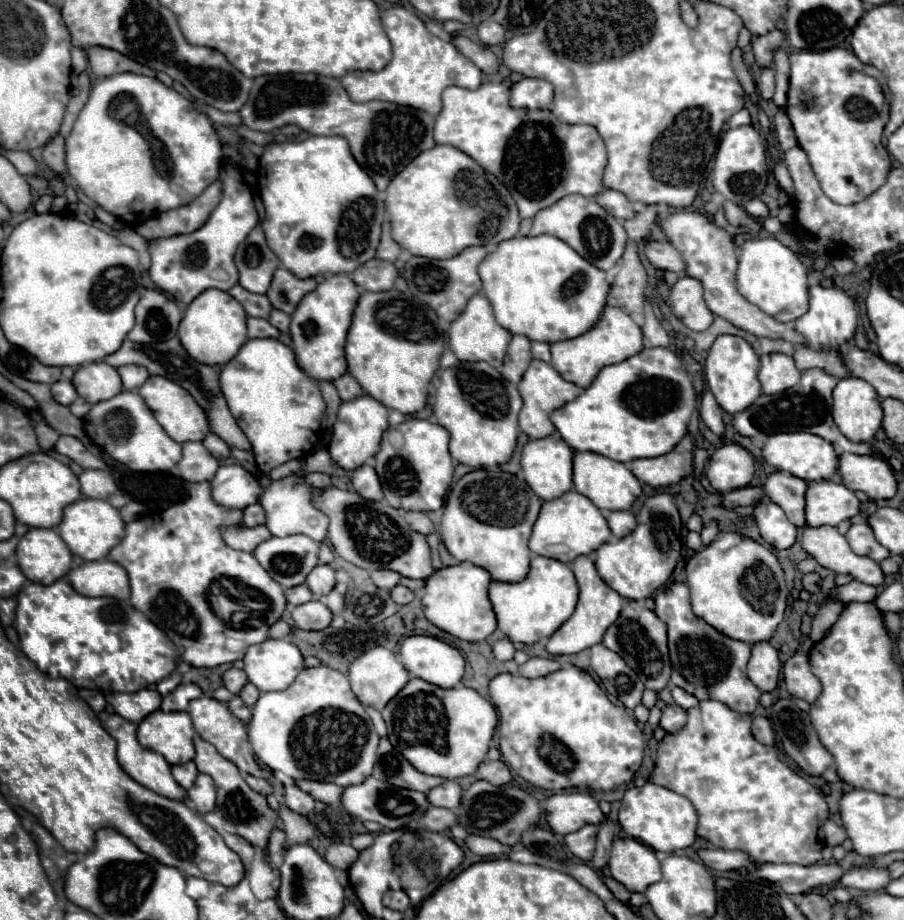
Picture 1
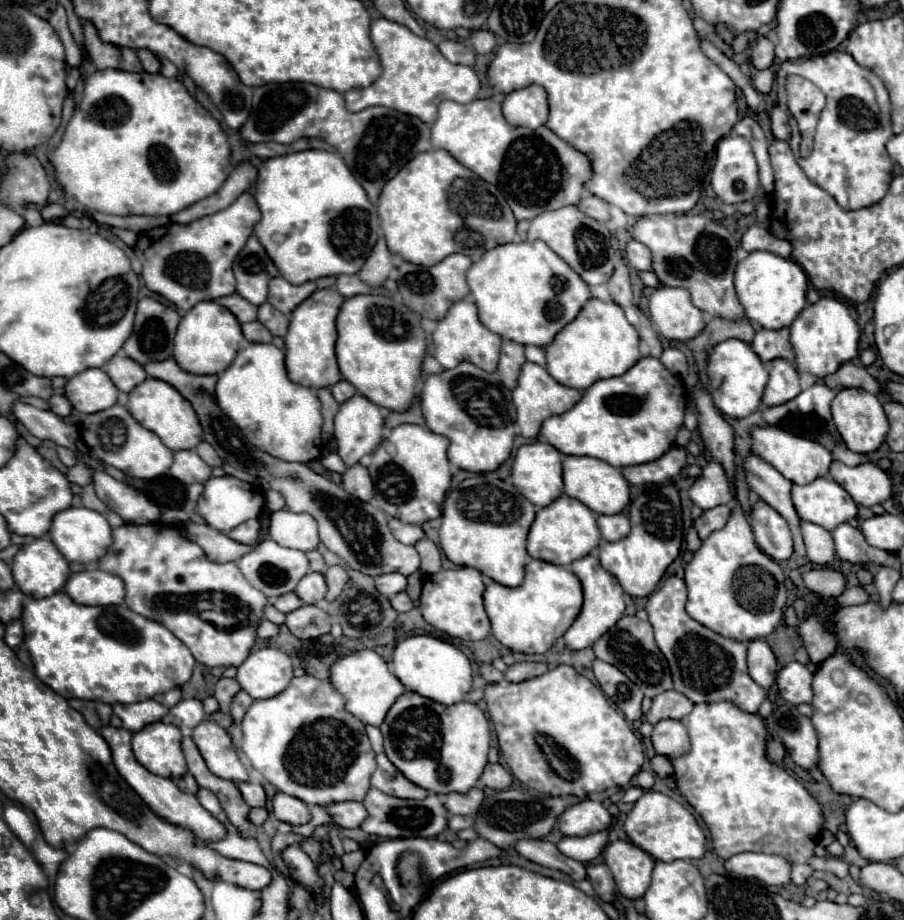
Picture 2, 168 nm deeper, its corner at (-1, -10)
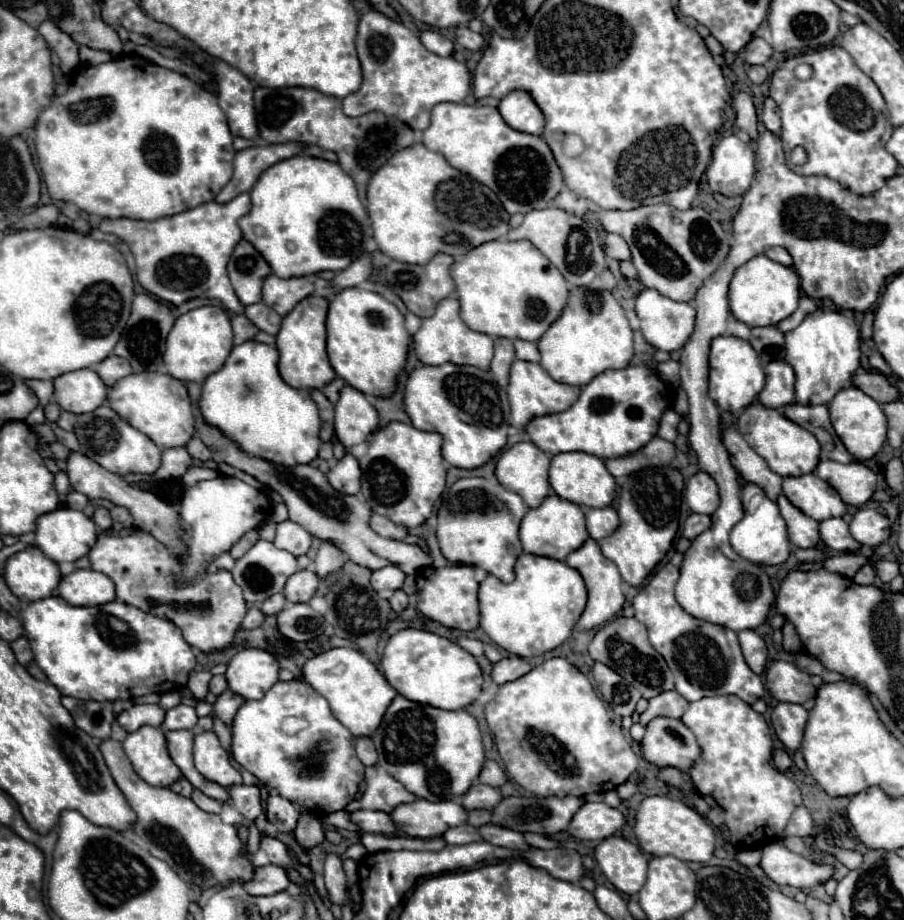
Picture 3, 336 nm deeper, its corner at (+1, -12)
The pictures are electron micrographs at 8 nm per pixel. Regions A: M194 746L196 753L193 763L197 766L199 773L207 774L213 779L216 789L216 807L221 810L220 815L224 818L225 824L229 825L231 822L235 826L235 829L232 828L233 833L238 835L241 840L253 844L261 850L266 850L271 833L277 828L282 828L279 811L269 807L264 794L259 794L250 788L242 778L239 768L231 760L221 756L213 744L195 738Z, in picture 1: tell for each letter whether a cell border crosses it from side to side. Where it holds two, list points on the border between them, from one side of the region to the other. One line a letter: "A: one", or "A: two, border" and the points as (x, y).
A: one

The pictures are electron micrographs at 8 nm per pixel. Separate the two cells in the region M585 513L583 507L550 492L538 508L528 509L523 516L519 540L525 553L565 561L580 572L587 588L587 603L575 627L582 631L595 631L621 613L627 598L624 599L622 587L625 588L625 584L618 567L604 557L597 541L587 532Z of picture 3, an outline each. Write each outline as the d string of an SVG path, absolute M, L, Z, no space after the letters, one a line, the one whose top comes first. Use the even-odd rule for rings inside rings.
M550 492L549 496L538 505L538 508L528 509L520 523L519 540L527 554L545 556L554 560L565 561L574 550L578 550L588 538L586 529L586 510L583 507L563 500L560 496Z
M588 538L578 550L574 550L566 557L565 562L571 568L580 572L587 588L587 603L578 623L575 625L577 629L595 631L621 613L623 605L627 602L627 598L624 599L624 592L622 592L622 587L625 588L625 584L618 567L614 562L604 557L597 541Z

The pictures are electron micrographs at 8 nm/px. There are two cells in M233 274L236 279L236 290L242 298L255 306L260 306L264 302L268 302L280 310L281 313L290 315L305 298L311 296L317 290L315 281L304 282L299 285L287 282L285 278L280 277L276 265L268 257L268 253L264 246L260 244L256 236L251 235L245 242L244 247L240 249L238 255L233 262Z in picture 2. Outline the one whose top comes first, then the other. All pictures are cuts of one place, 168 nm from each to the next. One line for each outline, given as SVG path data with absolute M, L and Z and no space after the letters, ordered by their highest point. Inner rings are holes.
M251 235L233 262L236 290L242 298L255 306L267 301L269 282L279 275L264 246Z
M276 276L269 282L267 302L280 310L281 313L290 315L305 298L317 290L315 281L304 282L299 285L287 282L285 278Z

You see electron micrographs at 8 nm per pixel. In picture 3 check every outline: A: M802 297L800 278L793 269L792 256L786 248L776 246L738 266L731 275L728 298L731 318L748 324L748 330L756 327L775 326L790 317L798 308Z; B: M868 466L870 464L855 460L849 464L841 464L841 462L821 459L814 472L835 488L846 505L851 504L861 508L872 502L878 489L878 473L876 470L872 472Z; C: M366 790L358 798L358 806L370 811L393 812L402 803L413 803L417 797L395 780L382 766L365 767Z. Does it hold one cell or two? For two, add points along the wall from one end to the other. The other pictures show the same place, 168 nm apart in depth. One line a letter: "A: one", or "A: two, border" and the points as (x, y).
A: two, border (763, 254), (778, 261), (792, 267)
B: one
C: one

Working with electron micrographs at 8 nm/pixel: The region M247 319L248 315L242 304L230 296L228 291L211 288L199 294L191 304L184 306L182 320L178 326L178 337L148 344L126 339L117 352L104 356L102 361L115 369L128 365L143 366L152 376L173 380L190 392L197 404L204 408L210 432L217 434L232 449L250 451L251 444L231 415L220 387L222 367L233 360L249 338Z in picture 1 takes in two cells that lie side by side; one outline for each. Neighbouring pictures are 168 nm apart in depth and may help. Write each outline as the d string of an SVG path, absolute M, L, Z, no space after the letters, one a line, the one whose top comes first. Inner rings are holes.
M211 288L199 294L195 300L184 306L182 320L178 326L178 338L193 360L209 366L221 366L233 360L236 353L247 342L247 312L242 304L228 291Z
M178 337L170 338L165 342L148 344L135 343L126 339L117 352L111 353L110 356L104 356L102 361L115 369L128 365L143 366L143 368L147 368L152 376L168 377L169 380L173 380L173 382L185 388L187 392L190 392L197 404L204 408L209 420L210 432L217 434L232 449L251 450L251 444L248 443L246 436L243 435L241 428L239 428L235 418L231 415L225 397L221 392L220 373L222 367L218 365L209 366L201 364L198 360L193 360L181 345Z

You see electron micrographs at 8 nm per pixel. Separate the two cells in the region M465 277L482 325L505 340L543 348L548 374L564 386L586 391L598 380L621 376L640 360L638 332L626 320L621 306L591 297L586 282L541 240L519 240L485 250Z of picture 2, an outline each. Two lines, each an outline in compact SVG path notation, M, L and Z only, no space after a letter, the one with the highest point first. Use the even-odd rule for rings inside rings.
M519 240L485 250L465 277L485 328L505 340L539 348L548 346L591 298L586 282L541 240Z
M589 298L572 322L566 324L548 346L546 353L546 370L556 382L575 390L586 391L592 383L621 376L638 360L638 332L624 316L616 302Z

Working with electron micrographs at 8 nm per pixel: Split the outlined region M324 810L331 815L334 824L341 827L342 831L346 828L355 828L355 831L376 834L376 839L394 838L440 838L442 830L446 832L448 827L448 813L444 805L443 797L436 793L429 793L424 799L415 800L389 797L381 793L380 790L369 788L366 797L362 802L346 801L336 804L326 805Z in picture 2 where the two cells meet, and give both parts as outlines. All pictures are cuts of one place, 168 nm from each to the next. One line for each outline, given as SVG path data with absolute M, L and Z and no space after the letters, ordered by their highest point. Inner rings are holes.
M369 788L366 797L362 800L364 808L368 811L368 818L359 826L360 832L376 834L376 839L394 838L440 838L442 830L448 827L448 813L443 797L436 793L429 793L424 799L415 800L389 797L380 790Z
M339 802L326 805L324 810L331 815L334 824L341 827L342 831L345 831L346 828L355 828L355 831L358 831L359 826L368 818L368 811L362 802Z

